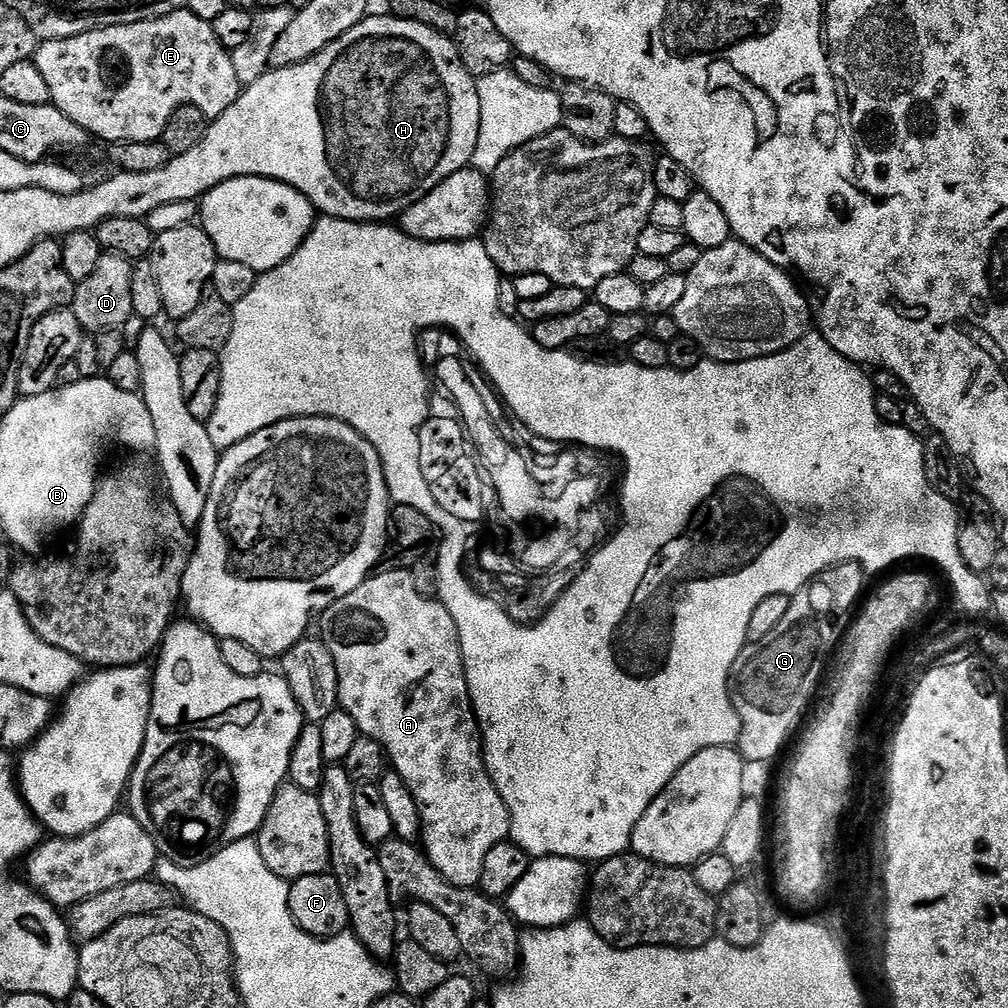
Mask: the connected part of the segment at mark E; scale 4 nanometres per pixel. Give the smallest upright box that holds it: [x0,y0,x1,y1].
[34,7,242,142]

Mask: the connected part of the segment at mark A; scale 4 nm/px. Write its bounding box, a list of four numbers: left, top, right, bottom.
[318,570,512,888]

